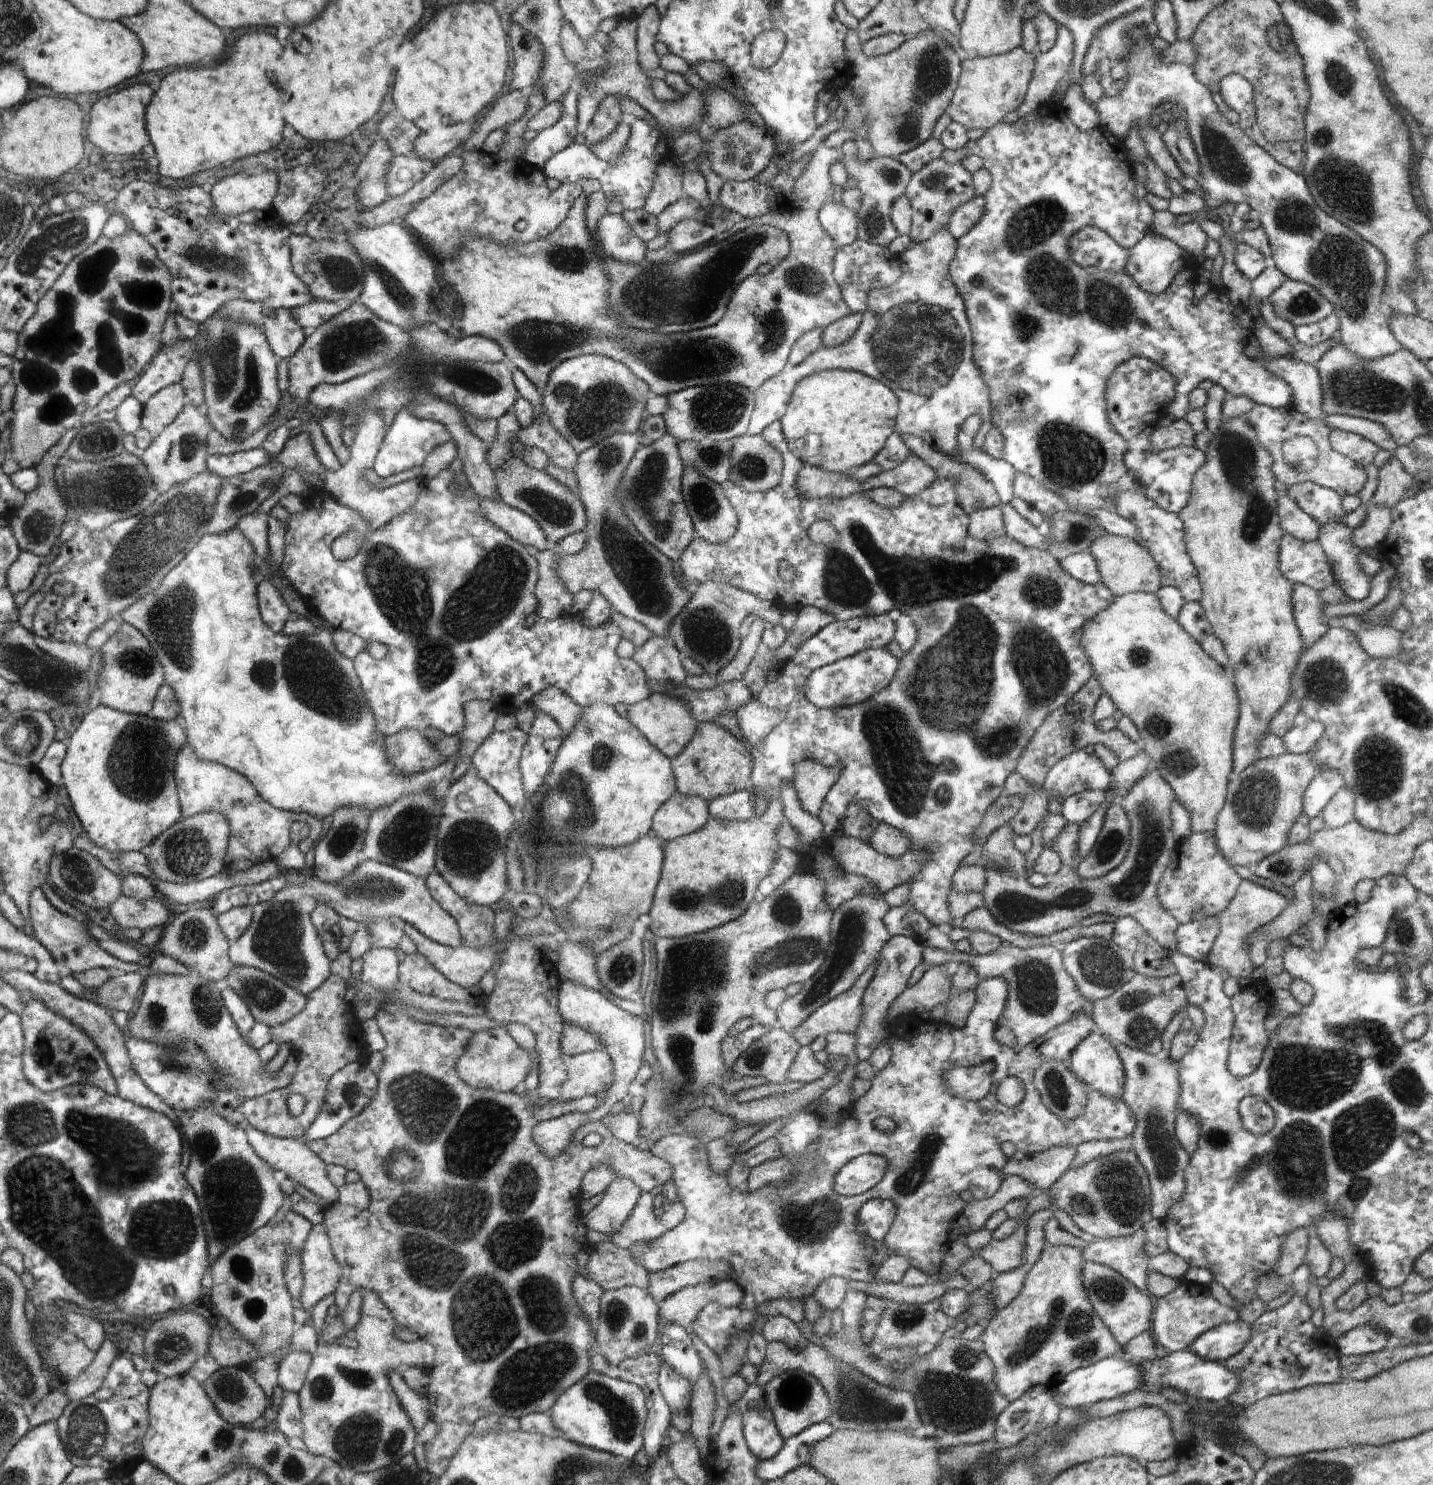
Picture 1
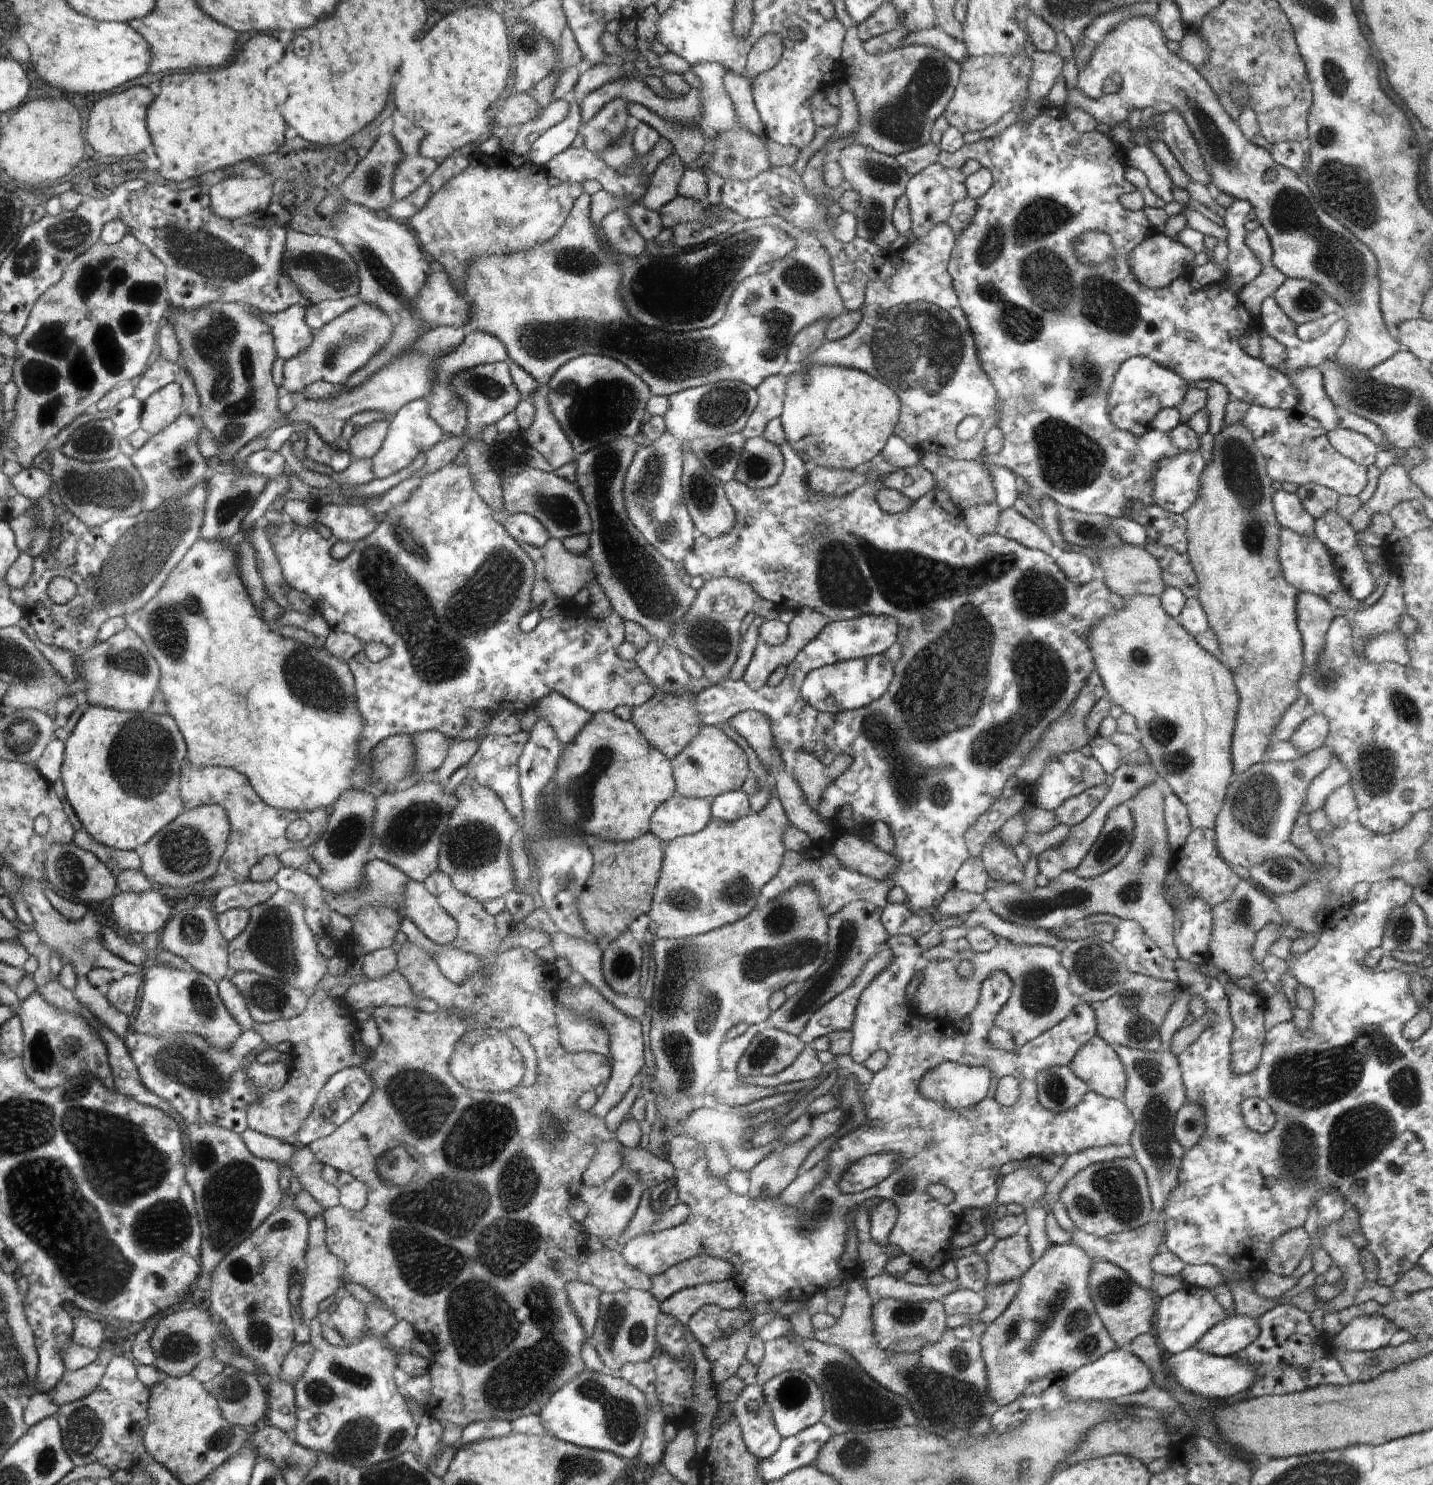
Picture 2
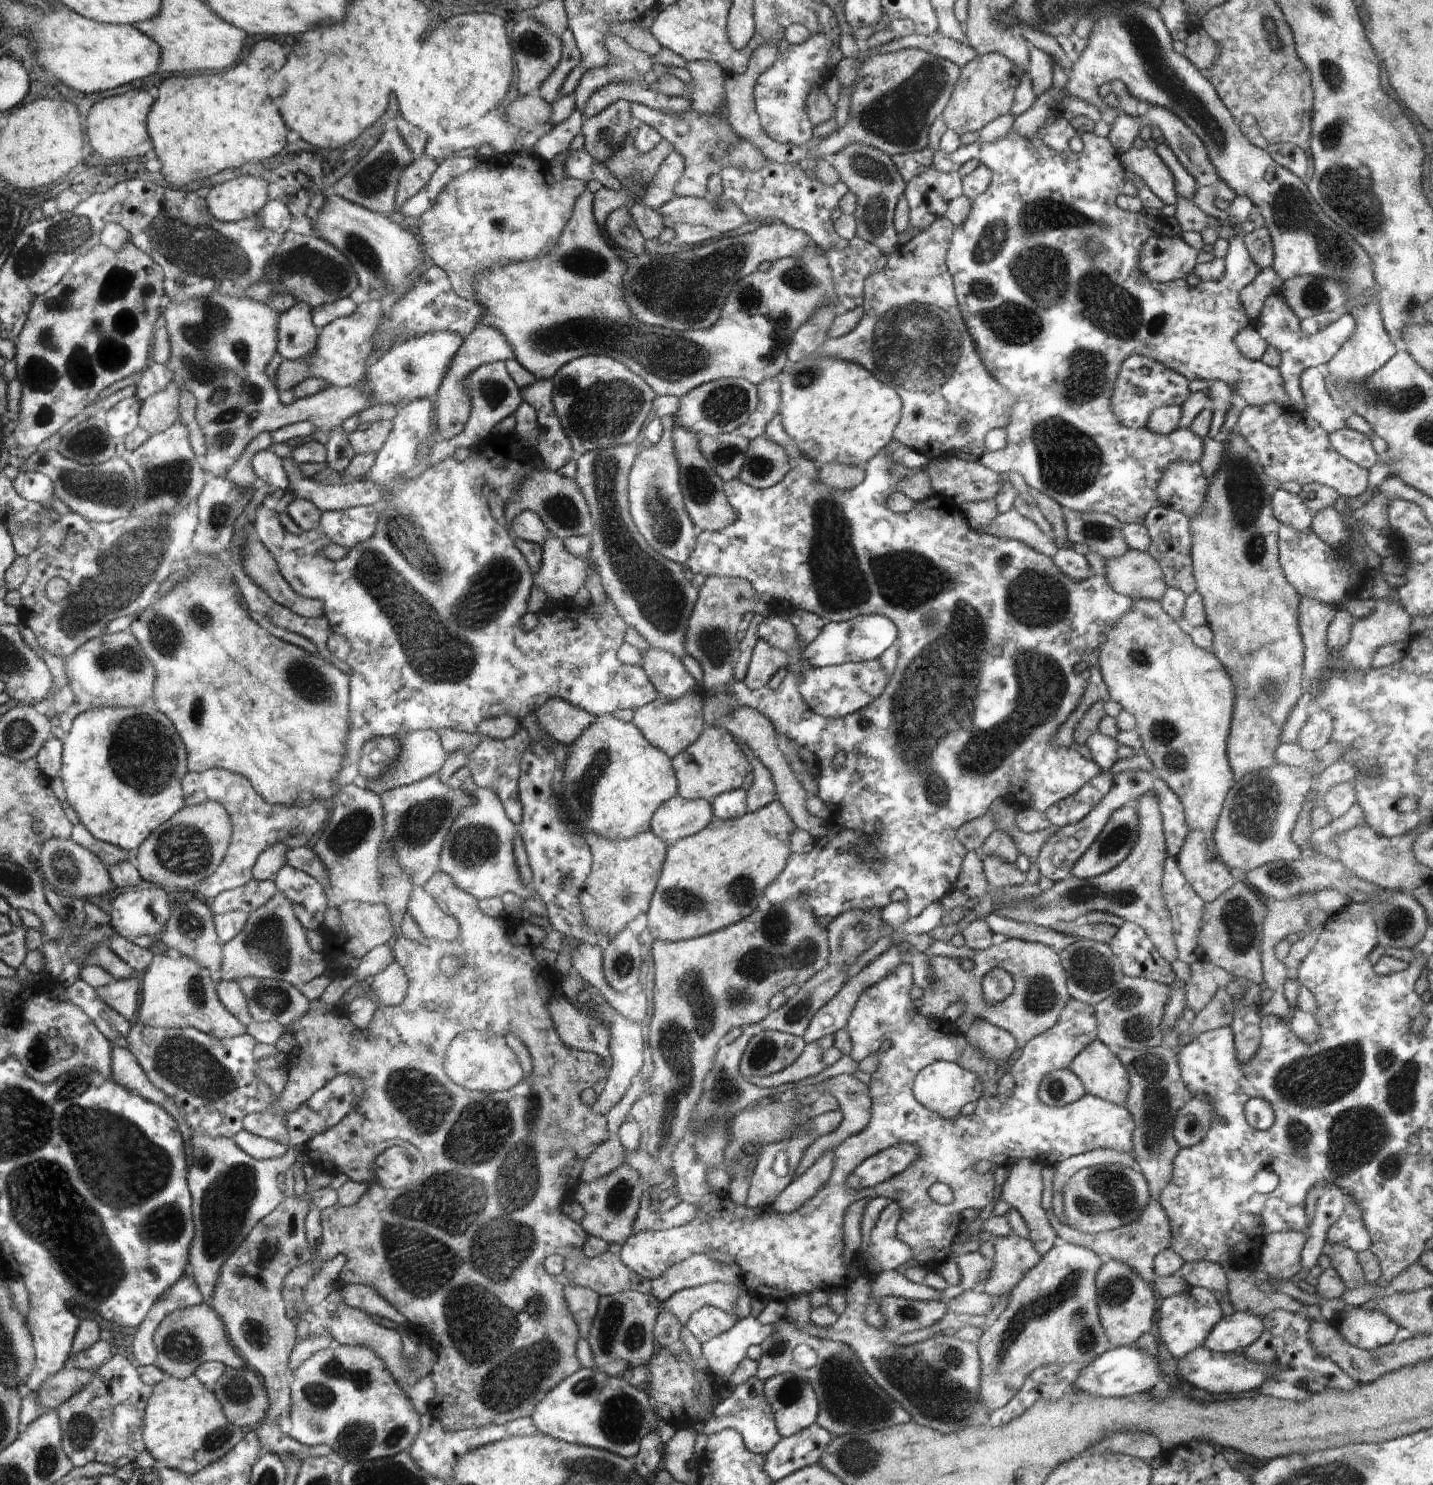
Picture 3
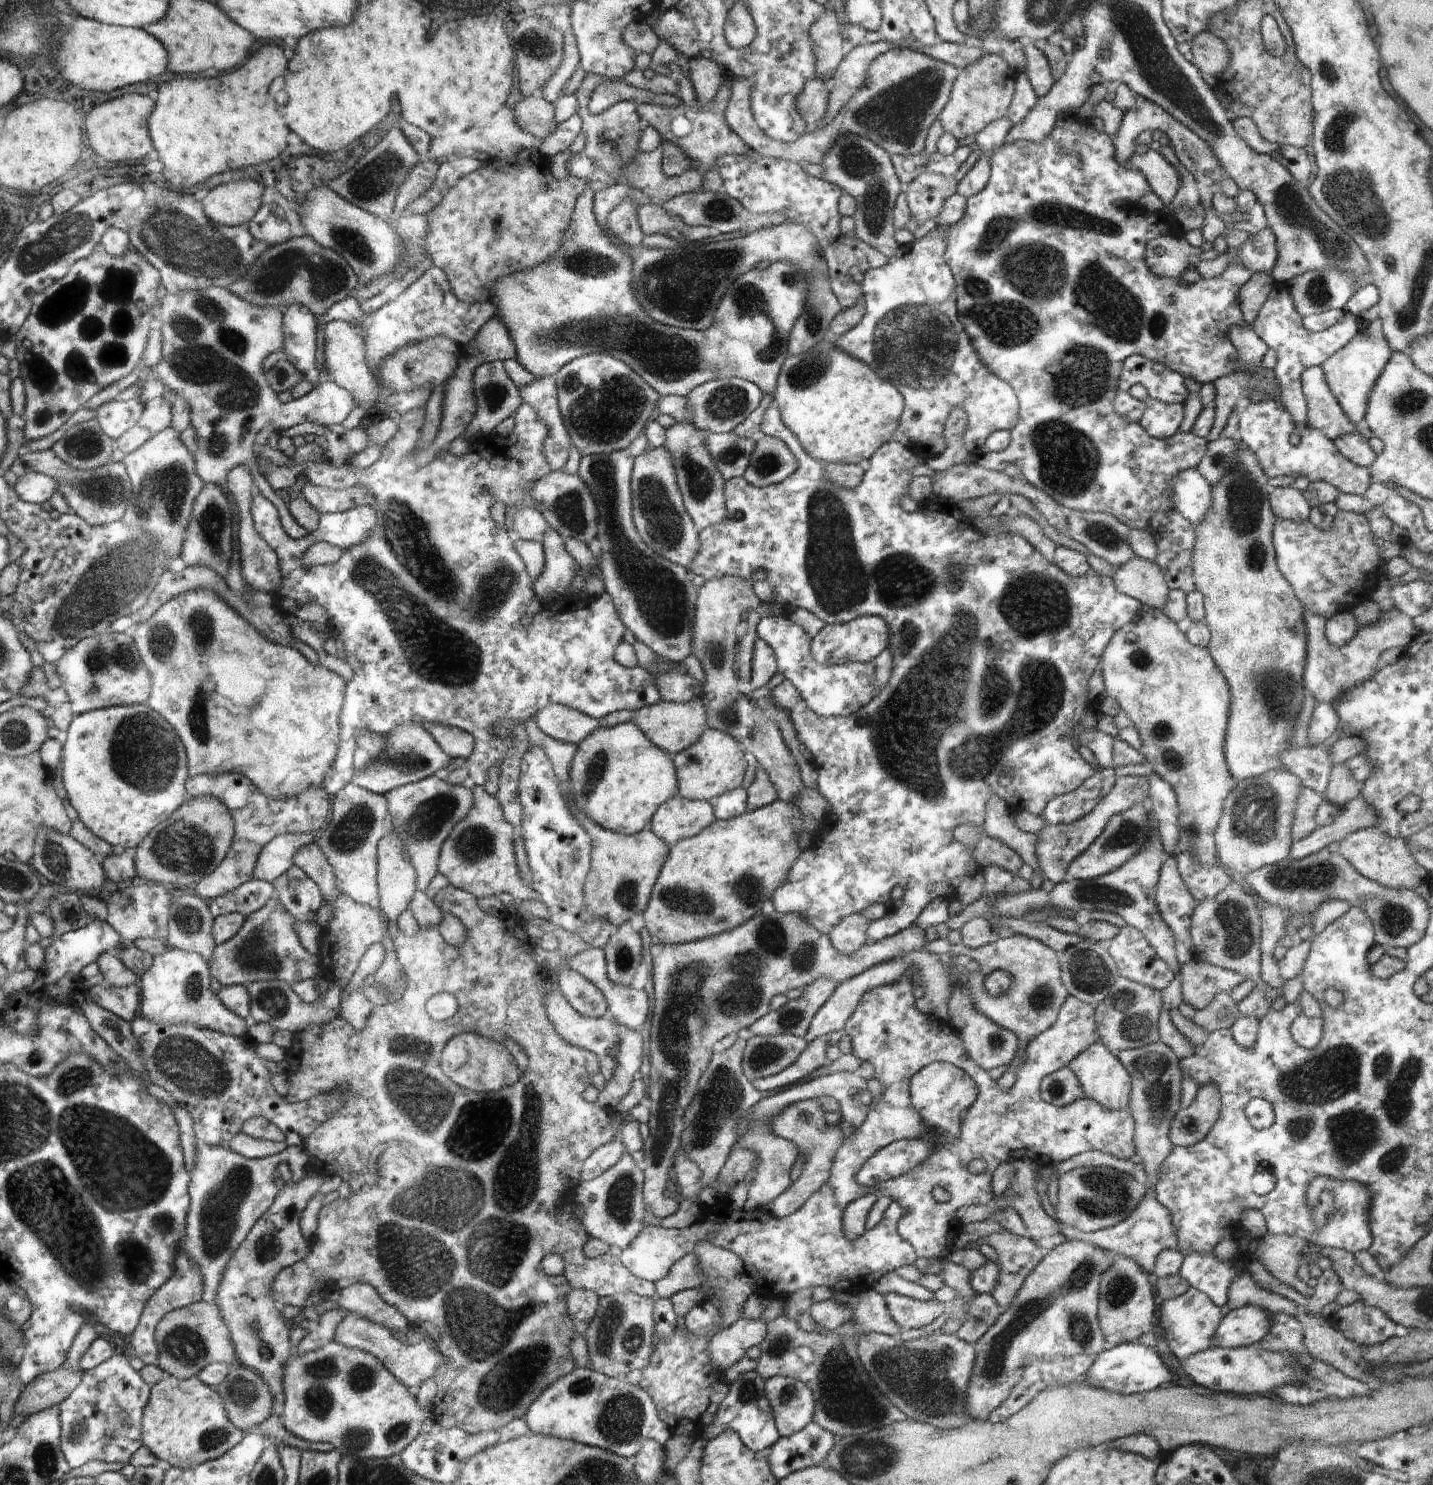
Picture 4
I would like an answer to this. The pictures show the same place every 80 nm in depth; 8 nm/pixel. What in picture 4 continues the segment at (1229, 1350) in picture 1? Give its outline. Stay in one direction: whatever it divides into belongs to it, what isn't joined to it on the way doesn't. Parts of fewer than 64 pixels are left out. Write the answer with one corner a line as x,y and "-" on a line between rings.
1246,1305
1231,1309
1222,1317
1211,1346
1227,1349
1249,1347
1266,1336
1270,1325
1269,1314
1261,1308

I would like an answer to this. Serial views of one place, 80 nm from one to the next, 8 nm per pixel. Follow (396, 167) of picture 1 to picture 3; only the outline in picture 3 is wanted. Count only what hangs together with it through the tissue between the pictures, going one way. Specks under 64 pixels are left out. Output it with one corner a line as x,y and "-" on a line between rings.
424,155
413,158
408,167
401,172
397,187
397,206
404,204
405,200
410,200
419,190
422,190
436,172
438,163
433,158

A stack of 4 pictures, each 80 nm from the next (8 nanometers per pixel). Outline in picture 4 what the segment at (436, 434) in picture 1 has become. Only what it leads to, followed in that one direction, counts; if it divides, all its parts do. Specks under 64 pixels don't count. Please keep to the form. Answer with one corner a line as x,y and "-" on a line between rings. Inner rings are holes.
380,386
380,399
378,404
385,404
388,407
389,412
397,412
399,417
397,418
398,430
396,434
383,446
381,455
378,460
366,468
366,470
354,470
350,465
338,467
332,464
328,459
322,463
307,461
305,463
294,464
292,467
281,467
277,464
271,463
270,460
263,460
263,463
258,462
258,472
260,475
268,481
268,484
273,489
285,488
293,485
296,482
296,478
300,474
306,474
306,482
310,482
313,485
328,486
331,489
338,489
342,487
351,487
358,483
365,486
370,491
370,494
374,496
375,503
373,506
357,506
356,508
347,510
341,513
324,513
320,515
318,528
314,532
308,533
301,539
292,539
282,528
280,519
278,518
278,510
274,505
262,494
255,496
253,504
253,517
254,524
256,525
257,532
261,537
270,545
270,548
274,549
280,560
280,567
283,576
281,588
278,590
278,596
275,598
276,606
282,613
294,616
297,608
303,607
309,602
321,604
330,615
330,620
334,624
334,628
338,630
338,639
342,640
345,648
345,659
347,663
352,667
354,676
350,679
349,686
347,688
347,699
345,704
345,710
341,718
341,744
339,745
339,751
335,757
334,764
327,772
324,778
324,786
326,792
331,792
332,795
337,793
343,786
346,786
351,782
352,777
355,775
355,768
352,764
354,750
356,750
356,738
361,734
362,730
368,732
377,732
384,736
390,735
398,725
408,723
434,723
437,725
448,725
451,727
459,728
460,730
473,734
475,745
472,754
464,760
467,769
469,770
469,776
475,780
476,785
484,785
488,775
488,769
494,764
499,764
501,767
500,777
500,792
496,796
501,804
501,808
504,810
505,819
509,821
511,825
520,828
522,822
524,822
525,809
521,805
521,793
520,793
520,776
521,776
521,760
524,758
526,751
529,750
529,733
526,728
527,723
533,722
534,716
538,711
542,710
545,706
552,703
562,703
574,710
583,712
588,716
595,719
604,719
606,715
612,714
614,711
631,710
636,712
638,709
653,705
661,698
660,690
656,685
656,676
642,666
638,667
625,667
616,662
613,656
616,654
616,648
620,646
624,641
625,623
619,616
616,605
613,603
613,597
604,590
598,597
585,594
584,590
578,593
562,594
563,598
556,598
552,603
548,604
547,608
531,615
535,617
535,622
532,626
524,626
522,620
528,616
529,604
532,603
532,580
530,580
529,572
527,571
525,562
520,558
520,555
516,553
516,549
510,548
510,540
506,540
506,529
502,532
496,532
494,530
494,519
492,515
492,508
497,503
502,503
506,508
513,508
514,506
526,506
526,508
534,508
539,510
539,507
535,506
533,499
531,498
530,489
533,484
537,482
537,478
548,475
552,471
549,461
545,459
544,452
542,450
542,443
544,443
545,436
548,435
548,429
545,424
541,423
540,417
537,415
535,408
532,408
529,404
523,402
520,406
520,410
514,414
516,418
516,430
514,436
510,436
510,440
506,440
506,436
490,436
490,440
486,440
486,444
478,444
478,448
474,448
466,454
459,457
450,453
447,449
439,452
436,460
429,463
426,466
418,467
414,461
414,450
417,448
416,443
422,438
423,426
425,423
427,408
426,402
431,392
428,389
413,389
407,392
392,392
385,387
-
315,542
325,542
333,544
338,548
341,548
344,552
342,556
329,565
312,565
305,567
302,564
303,554
306,549
-
505,720
511,720
513,722
513,729
510,733
502,734
500,736
501,722

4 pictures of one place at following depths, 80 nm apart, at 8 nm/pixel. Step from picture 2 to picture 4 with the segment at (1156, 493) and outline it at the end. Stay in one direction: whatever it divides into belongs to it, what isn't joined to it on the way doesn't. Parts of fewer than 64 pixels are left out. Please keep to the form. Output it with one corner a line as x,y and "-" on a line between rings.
1195,468
1181,470
1170,483
1174,510
1193,525
1204,520
1212,504
1211,492
1211,486

